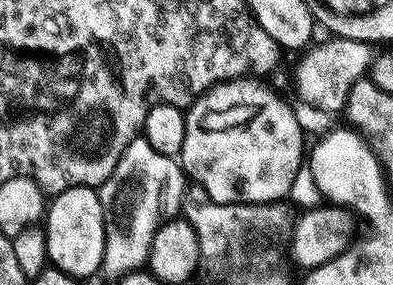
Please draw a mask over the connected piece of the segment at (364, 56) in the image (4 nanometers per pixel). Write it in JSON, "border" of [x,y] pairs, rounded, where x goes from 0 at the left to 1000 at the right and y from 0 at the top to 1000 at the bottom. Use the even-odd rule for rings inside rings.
{"border":[[[855,126],[835,140],[840,147],[827,147],[819,161],[799,158],[784,179],[789,189],[758,225],[756,330],[781,368],[847,400],[855,386],[875,389],[888,361],[888,326],[898,298],[931,270],[954,214],[954,186],[949,189],[952,165],[934,147],[906,147],[891,133]]]}

